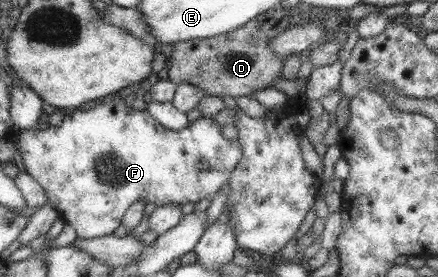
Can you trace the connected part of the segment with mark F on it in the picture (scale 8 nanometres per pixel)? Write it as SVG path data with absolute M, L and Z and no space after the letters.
M115 98L111 102L97 104L94 108L89 108L84 112L75 110L72 116L65 116L59 126L49 127L47 130L38 130L37 128L29 130L20 130L17 138L17 153L21 156L21 160L25 166L25 173L29 175L35 182L41 185L46 196L46 202L49 203L60 215L65 224L71 226L76 238L81 240L85 238L98 238L101 236L111 235L115 229L121 224L126 208L140 200L144 204L155 204L163 206L164 204L183 205L187 202L197 202L202 198L211 198L223 184L226 184L229 173L237 167L239 159L241 159L241 148L237 139L227 140L221 135L221 126L213 117L199 117L187 127L181 130L167 130L158 124L149 116L145 110L134 110L132 106L127 107L123 99Z

